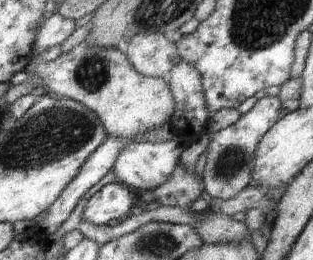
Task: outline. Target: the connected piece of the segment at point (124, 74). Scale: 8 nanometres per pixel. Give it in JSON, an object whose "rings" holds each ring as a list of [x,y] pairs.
{"rings":[[[80,43],[73,50],[59,55],[55,60],[44,61],[41,54],[36,54],[29,63],[27,70],[45,80],[46,90],[58,97],[82,103],[97,113],[105,124],[110,136],[134,139],[155,127],[170,122],[176,111],[176,101],[166,78],[152,77],[139,72],[129,60],[129,56],[115,47],[103,48]]]}

